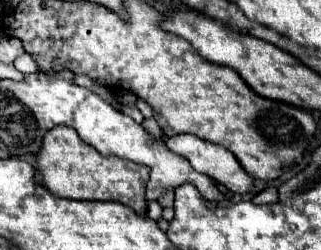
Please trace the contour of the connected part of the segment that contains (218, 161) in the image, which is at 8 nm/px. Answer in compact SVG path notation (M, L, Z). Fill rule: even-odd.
M176 134L170 138L164 138L164 144L174 154L188 158L194 170L208 174L216 182L224 184L228 190L244 194L252 188L254 180L242 170L236 156L224 146L210 144L190 134Z

